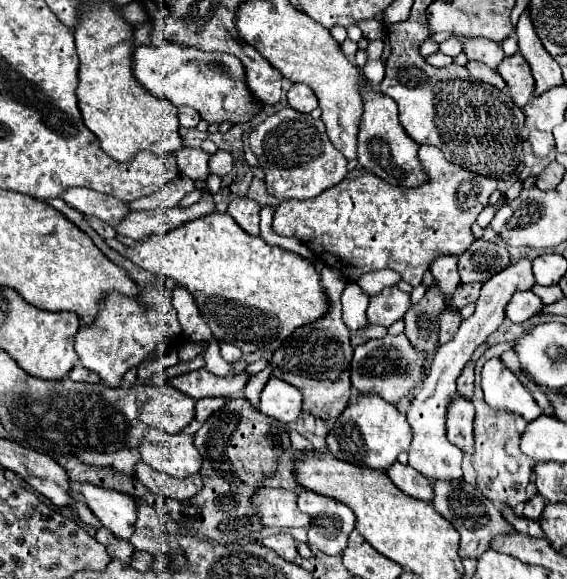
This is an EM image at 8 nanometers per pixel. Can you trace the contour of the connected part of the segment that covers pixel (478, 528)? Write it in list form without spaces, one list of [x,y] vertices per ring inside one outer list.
[[[437,481],[435,483],[433,507],[447,521],[455,523],[455,527],[469,525],[467,529],[461,527],[461,557],[479,557],[483,551],[489,549],[491,541],[497,535],[511,535],[511,533],[515,533],[515,529],[503,519],[503,515],[499,515],[495,505],[487,497],[483,497],[477,489],[473,489],[469,483],[465,483],[465,481],[457,481],[457,483]]]

